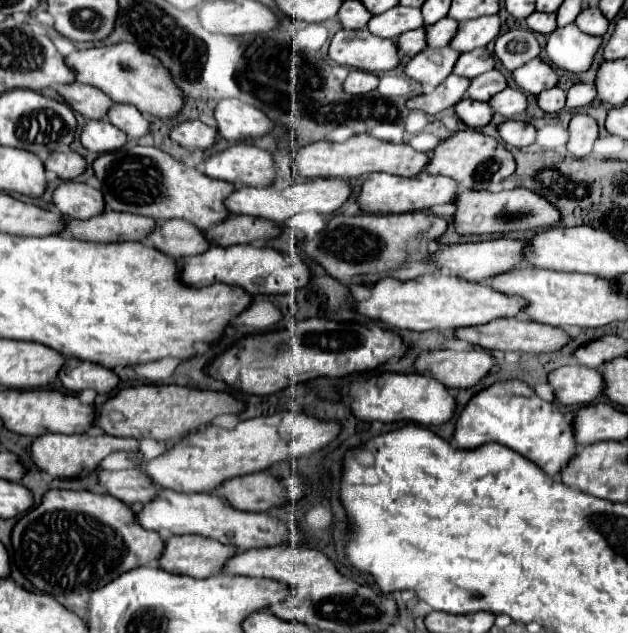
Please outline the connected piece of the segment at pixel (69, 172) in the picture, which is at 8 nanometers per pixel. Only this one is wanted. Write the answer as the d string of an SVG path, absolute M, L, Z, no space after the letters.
M67 149L67 151L57 151L57 153L53 153L53 155L45 161L45 169L53 171L53 173L55 173L59 179L63 179L63 181L73 181L73 179L77 179L79 175L85 173L85 167L87 167L85 159L83 159L79 153L71 151L71 149Z

